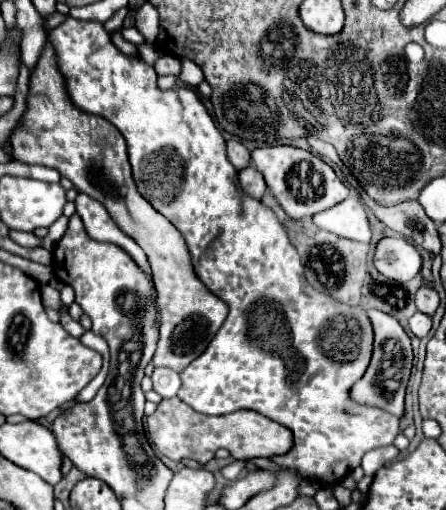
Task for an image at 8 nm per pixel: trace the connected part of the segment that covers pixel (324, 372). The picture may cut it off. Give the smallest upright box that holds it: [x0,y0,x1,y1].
[49,17,399,483]

